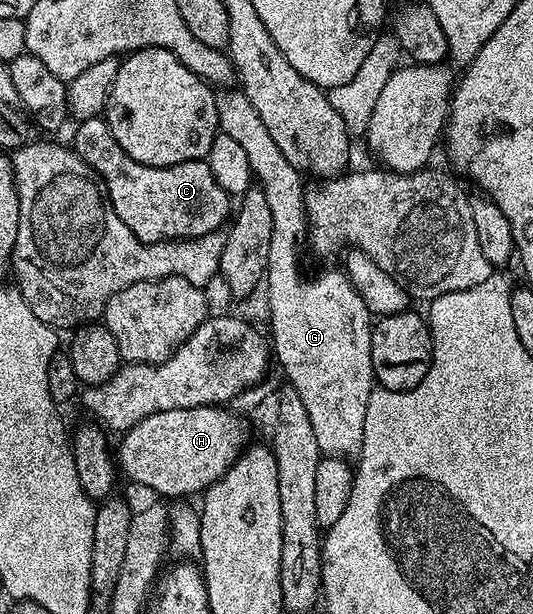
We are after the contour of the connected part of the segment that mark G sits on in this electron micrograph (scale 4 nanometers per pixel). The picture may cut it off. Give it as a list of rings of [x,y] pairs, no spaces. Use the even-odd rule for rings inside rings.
[[[222,89],[215,94],[218,129],[221,134],[232,137],[244,148],[244,157],[248,157],[250,174],[268,197],[268,205],[272,209],[272,245],[268,245],[268,261],[264,276],[264,291],[270,298],[270,331],[272,353],[282,365],[286,374],[285,382],[294,387],[298,396],[308,409],[308,417],[312,420],[312,433],[316,433],[316,445],[323,456],[332,459],[349,460],[362,453],[362,445],[366,441],[366,414],[368,413],[368,397],[376,390],[376,380],[372,369],[372,316],[360,293],[350,283],[345,270],[322,271],[311,279],[305,279],[298,268],[298,254],[308,239],[306,222],[306,187],[303,172],[290,164],[288,157],[280,153],[276,141],[268,133],[264,121],[260,121],[260,113],[252,109],[252,101],[241,89]]]

